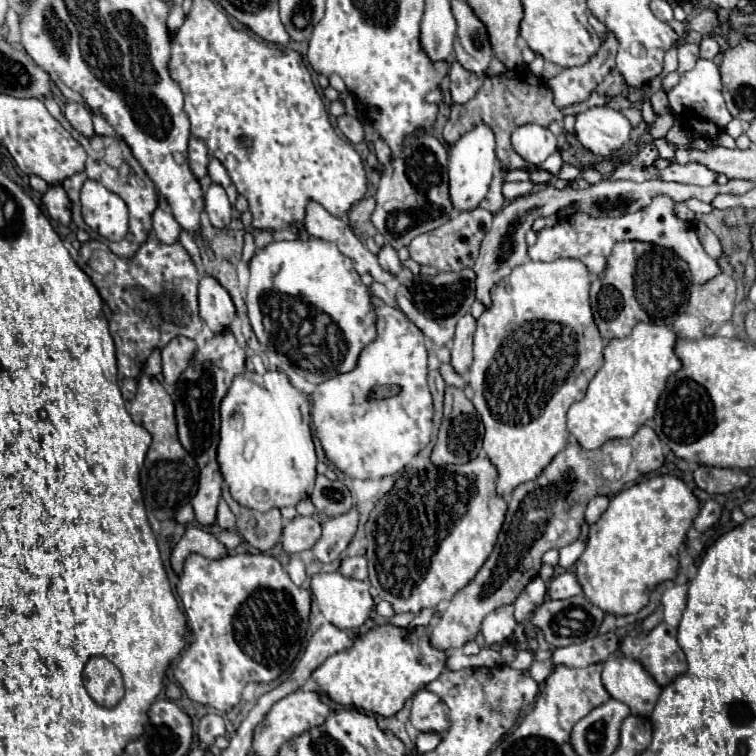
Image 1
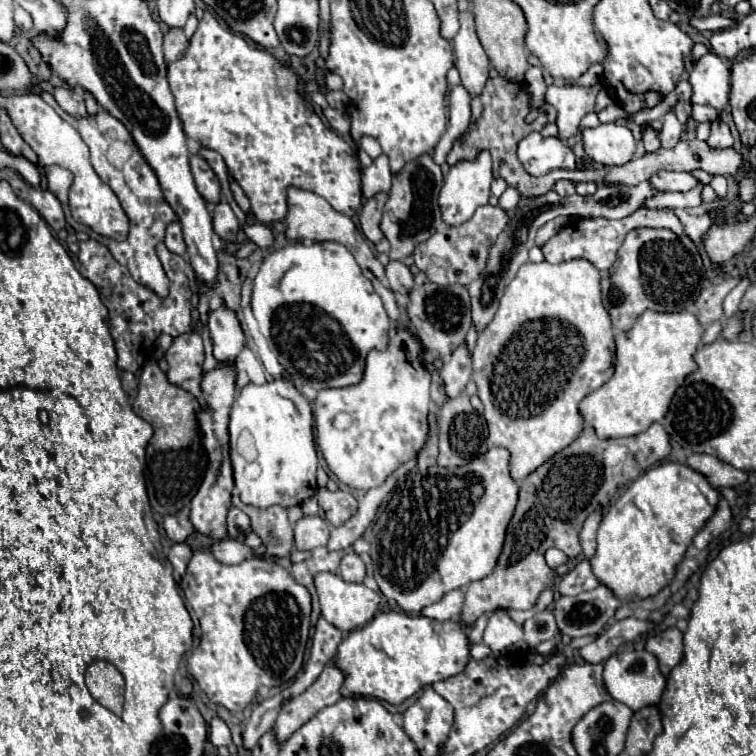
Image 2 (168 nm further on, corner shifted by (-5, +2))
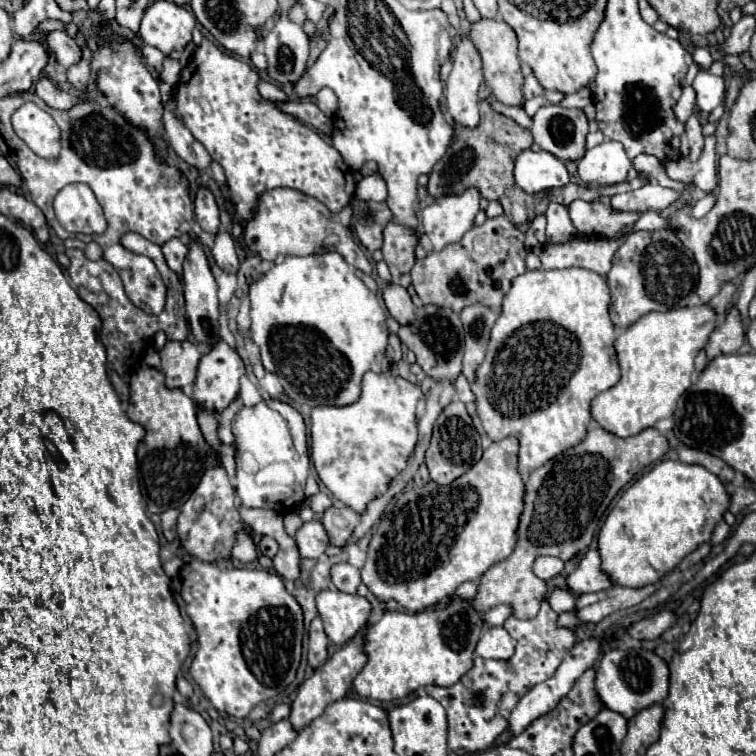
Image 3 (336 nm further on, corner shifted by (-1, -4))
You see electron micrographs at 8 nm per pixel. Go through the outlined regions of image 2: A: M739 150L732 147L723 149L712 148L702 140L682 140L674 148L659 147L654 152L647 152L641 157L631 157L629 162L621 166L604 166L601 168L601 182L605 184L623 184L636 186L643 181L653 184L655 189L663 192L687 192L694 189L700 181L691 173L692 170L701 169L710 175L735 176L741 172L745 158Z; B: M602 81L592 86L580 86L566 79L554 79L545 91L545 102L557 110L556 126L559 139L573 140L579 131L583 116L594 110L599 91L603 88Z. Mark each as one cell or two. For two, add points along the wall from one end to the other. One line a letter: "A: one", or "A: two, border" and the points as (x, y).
A: two, border (690, 171), (661, 169), (647, 180)
B: one

